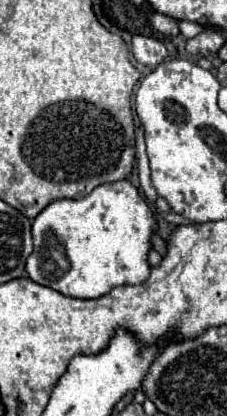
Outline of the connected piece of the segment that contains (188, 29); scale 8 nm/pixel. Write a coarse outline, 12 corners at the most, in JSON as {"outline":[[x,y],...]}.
{"outline":[[181,20],[179,30],[185,38],[193,38],[203,30],[201,24]]}

